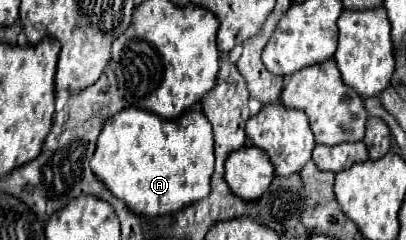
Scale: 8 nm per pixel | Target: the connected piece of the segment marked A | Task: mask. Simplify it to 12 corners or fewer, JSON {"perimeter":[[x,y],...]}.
{"perimeter":[[201,110],[109,118],[91,170],[137,216],[209,194]]}

